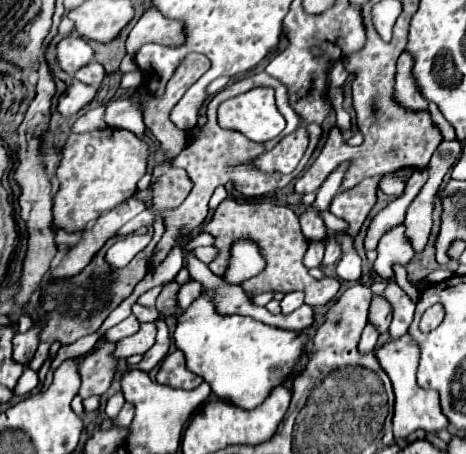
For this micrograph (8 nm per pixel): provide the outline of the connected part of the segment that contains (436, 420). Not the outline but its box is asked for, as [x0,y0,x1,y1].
[376,334,448,438]

